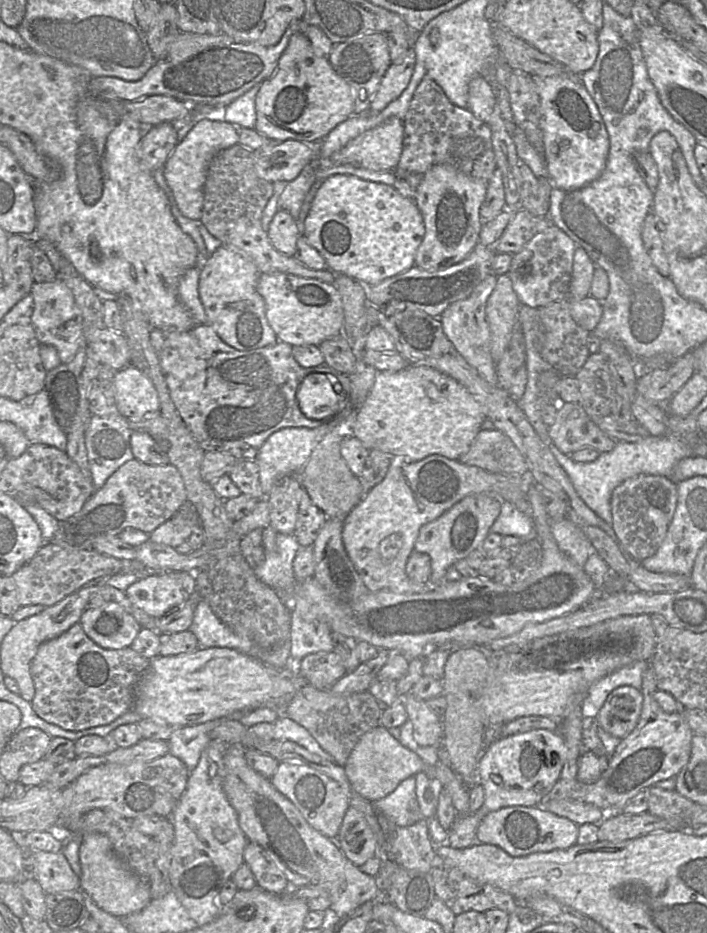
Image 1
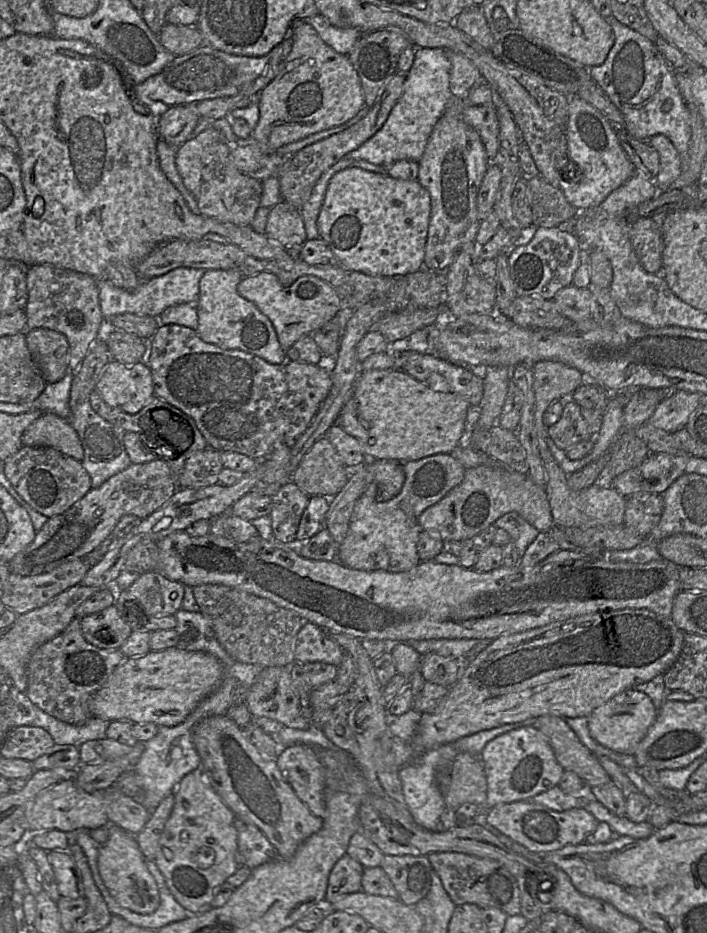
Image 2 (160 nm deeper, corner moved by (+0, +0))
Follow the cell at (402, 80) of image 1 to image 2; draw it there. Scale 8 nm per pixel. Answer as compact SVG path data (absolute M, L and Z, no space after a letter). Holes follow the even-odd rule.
M397 72L381 89L376 102L369 108L369 112L364 118L339 133L304 147L290 159L287 159L285 167L279 175L276 175L280 181L282 199L301 209L309 200L314 186L320 177L336 162L359 148L382 128L393 107L403 94L405 81L406 75Z

